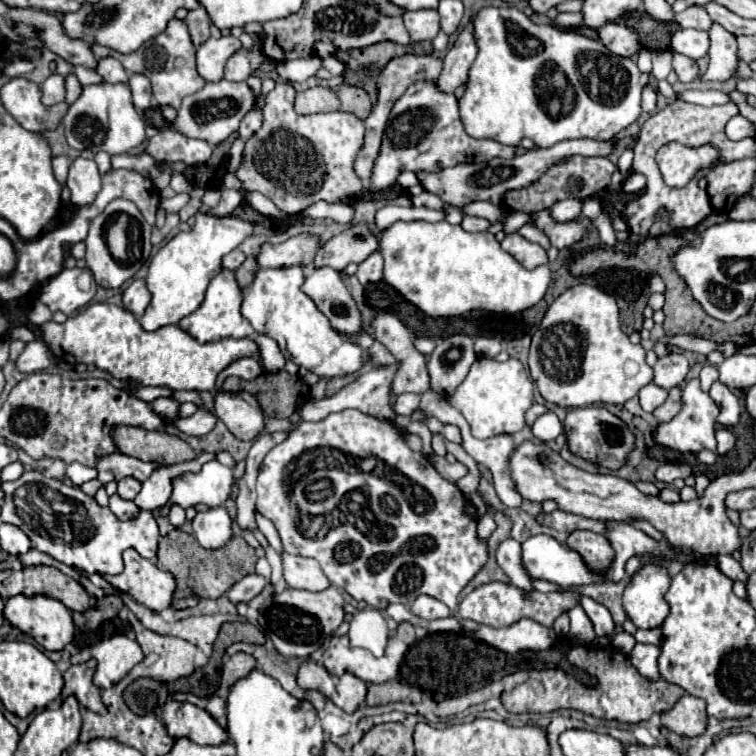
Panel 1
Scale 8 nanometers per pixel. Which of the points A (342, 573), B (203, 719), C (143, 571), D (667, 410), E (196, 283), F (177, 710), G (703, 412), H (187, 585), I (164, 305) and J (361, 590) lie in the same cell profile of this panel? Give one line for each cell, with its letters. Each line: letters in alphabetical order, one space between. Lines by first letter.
A J
B F
C
D
E I
G
H

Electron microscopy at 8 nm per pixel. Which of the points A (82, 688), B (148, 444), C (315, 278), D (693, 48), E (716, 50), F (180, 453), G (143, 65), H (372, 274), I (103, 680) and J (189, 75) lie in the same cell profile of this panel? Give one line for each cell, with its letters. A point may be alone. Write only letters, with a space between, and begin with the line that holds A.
A
B F
C
D
E
G J
H
I

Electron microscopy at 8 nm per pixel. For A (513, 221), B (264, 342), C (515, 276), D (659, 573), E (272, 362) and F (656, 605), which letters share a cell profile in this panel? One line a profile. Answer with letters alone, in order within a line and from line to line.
A
B E
C
D F

